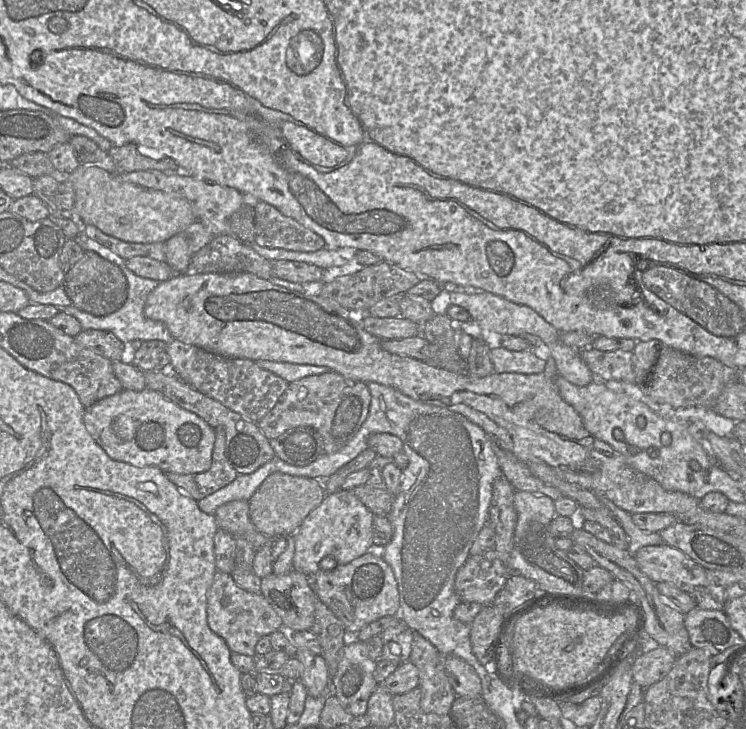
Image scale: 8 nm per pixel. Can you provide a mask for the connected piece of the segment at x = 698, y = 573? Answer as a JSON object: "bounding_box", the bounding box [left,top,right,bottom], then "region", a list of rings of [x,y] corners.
{"bounding_box":[634,544,707,594],"region":[[[666,544],[644,546],[634,556],[638,568],[655,583],[666,582],[689,594],[707,592],[706,568]]]}

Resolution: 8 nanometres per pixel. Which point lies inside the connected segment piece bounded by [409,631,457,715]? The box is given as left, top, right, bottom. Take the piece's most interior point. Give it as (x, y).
(437, 695)

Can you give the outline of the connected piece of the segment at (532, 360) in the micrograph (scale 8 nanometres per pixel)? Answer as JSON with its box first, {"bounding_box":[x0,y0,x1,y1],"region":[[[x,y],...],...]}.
{"bounding_box":[489,348,546,373],"region":[[[505,348],[490,349],[489,358],[495,373],[541,373],[546,361],[538,358],[531,349],[511,351]]]}

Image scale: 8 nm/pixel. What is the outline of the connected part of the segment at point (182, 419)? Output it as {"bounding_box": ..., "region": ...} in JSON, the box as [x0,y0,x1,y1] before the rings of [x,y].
{"bounding_box":[83,387,214,474],"region":[[[147,387],[142,391],[122,389],[97,401],[85,409],[83,422],[92,438],[113,460],[180,474],[202,473],[211,466],[214,428]]]}

